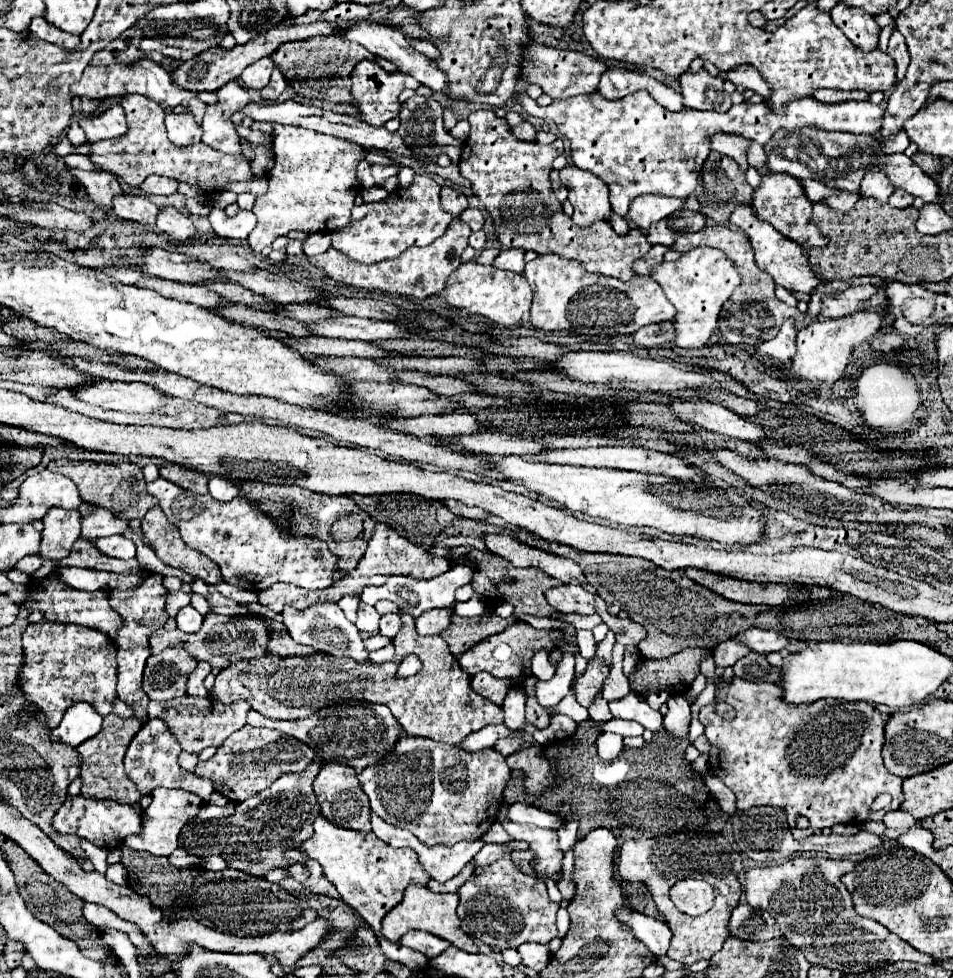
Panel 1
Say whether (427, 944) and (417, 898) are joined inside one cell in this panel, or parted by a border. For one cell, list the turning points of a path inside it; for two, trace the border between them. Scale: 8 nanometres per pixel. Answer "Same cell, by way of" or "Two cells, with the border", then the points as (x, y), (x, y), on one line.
Two cells, with the border (399, 942), (402, 936), (410, 930), (421, 930), (444, 938), (451, 945)

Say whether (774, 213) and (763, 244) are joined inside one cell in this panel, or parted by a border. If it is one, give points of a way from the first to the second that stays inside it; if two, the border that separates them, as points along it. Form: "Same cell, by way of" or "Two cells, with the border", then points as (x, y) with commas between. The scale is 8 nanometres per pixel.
Two cells, with the border (751, 205), (758, 218), (774, 226), (786, 238), (801, 245)

